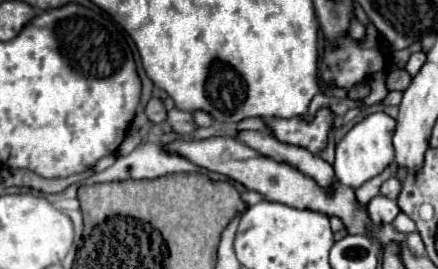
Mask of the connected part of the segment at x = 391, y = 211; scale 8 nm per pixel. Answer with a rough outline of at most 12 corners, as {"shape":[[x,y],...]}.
{"shape":[[375,196],[365,206],[371,228],[391,224],[401,212],[395,200]]}

